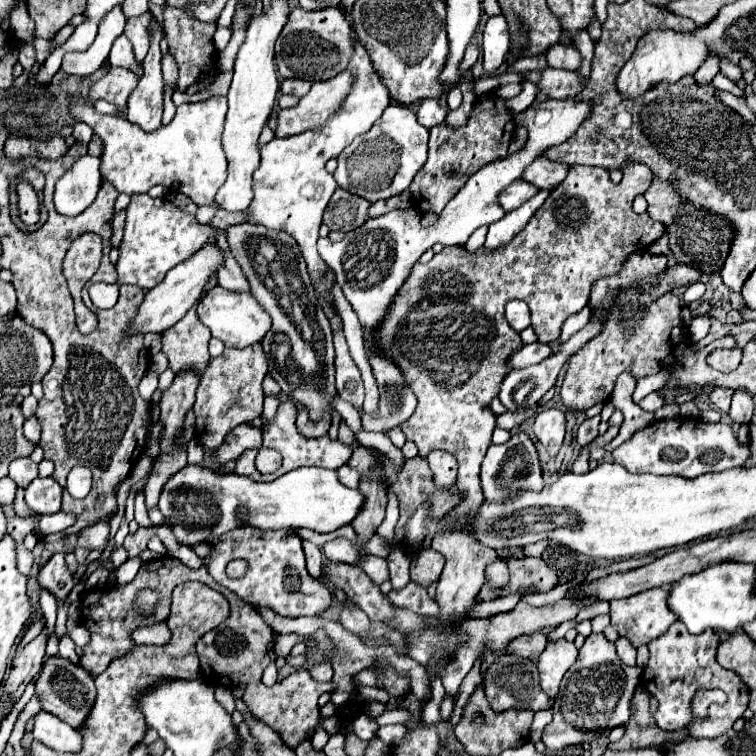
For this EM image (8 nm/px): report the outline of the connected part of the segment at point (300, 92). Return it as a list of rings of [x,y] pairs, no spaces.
[[[287,78],[281,82],[281,92],[283,94],[295,94],[295,96],[305,96],[305,92],[311,88],[311,82],[299,80],[299,78]]]

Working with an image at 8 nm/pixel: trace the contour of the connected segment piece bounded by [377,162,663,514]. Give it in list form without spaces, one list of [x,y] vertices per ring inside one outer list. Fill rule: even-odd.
[[[626,162],[621,166],[623,180],[613,184],[609,172],[593,166],[571,166],[565,180],[551,192],[545,204],[531,216],[527,226],[497,250],[481,246],[477,252],[469,252],[465,246],[445,246],[433,256],[429,264],[415,264],[411,276],[397,292],[379,332],[377,344],[381,352],[393,360],[407,380],[407,386],[419,398],[415,414],[401,424],[407,440],[415,442],[419,456],[427,456],[431,450],[447,450],[459,462],[457,486],[465,494],[465,500],[453,508],[453,512],[465,514],[479,508],[483,492],[479,484],[479,468],[487,448],[491,446],[491,434],[495,430],[497,416],[491,412],[491,400],[499,394],[503,376],[511,370],[507,360],[515,348],[519,348],[521,336],[505,320],[505,304],[509,300],[527,300],[531,310],[531,326],[539,342],[553,342],[561,334],[563,322],[583,310],[590,298],[595,280],[617,274],[629,254],[643,250],[663,234],[663,224],[655,222],[647,214],[633,212],[633,200],[645,192],[651,184],[653,172],[645,164]],[[489,324],[495,326],[495,336],[489,344]]]

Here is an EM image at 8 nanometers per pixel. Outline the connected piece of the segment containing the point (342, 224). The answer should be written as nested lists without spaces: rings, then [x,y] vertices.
[[[337,188],[323,216],[323,224],[331,230],[351,232],[367,220],[369,202],[361,196],[355,196],[343,188]]]

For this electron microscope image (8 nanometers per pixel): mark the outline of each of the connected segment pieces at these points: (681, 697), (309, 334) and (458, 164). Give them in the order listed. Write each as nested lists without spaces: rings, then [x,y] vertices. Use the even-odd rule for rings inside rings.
[[[677,620],[669,626],[665,634],[651,640],[649,644],[649,664],[643,669],[643,687],[657,698],[659,708],[655,712],[657,726],[663,730],[687,730],[695,738],[717,738],[733,728],[735,720],[743,716],[749,704],[749,688],[741,678],[725,670],[715,654],[719,646],[719,632],[707,630],[701,634],[689,634],[683,622]],[[647,684],[647,688],[646,688]],[[721,688],[727,694],[725,704],[711,704],[707,720],[691,720],[691,698],[697,690]]]
[[[231,226],[227,228],[229,234],[229,246],[239,262],[243,274],[249,280],[251,294],[259,300],[259,304],[269,312],[273,318],[273,326],[263,338],[261,346],[269,362],[269,374],[273,380],[281,386],[283,394],[295,400],[299,406],[305,406],[311,414],[313,420],[321,418],[325,412],[333,412],[331,408],[331,398],[335,396],[335,366],[333,366],[333,334],[331,334],[331,324],[315,296],[311,276],[307,272],[307,264],[299,252],[299,246],[295,240],[277,230],[267,230],[265,226]]]
[[[495,96],[479,100],[473,106],[465,126],[449,128],[447,124],[441,124],[441,126],[431,128],[429,158],[409,186],[413,206],[421,214],[425,212],[441,214],[441,210],[451,200],[451,196],[465,184],[469,176],[475,174],[475,170],[491,164],[491,160],[499,160],[507,156],[507,148],[511,144],[513,132],[515,132],[513,116],[507,112],[505,100],[495,98]]]

